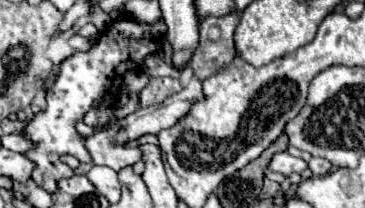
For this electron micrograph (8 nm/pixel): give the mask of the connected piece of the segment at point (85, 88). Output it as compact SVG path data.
M121 16L101 32L101 36L93 42L89 50L73 52L69 58L61 62L55 82L45 94L45 108L33 114L33 118L27 122L23 130L23 138L33 144L33 148L27 150L25 156L37 164L33 176L37 178L35 182L39 186L47 188L49 192L55 192L57 182L63 178L63 154L71 154L79 162L93 160L91 152L85 148L85 136L77 132L75 124L81 122L93 106L115 108L117 100L113 92L113 82L117 78L123 78L127 72L143 70L145 60L159 50L159 44L161 40L165 40L165 36L167 26L163 18L153 24L145 24L131 20L129 16Z

